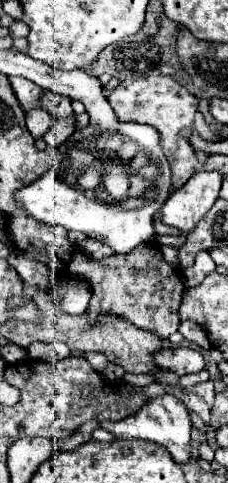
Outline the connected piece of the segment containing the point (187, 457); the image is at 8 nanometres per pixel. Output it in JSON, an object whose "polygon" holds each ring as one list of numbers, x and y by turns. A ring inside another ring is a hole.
{"polygon":[[175,395,155,397,147,405,143,405,143,409,139,409,139,413,135,413,133,417,127,417,127,419,117,421,117,423,103,421,101,427,111,431,119,439,155,441,155,443,163,445,171,453,173,461,179,465,191,461,191,419,189,419,187,407,183,403,179,403,179,399]]}

